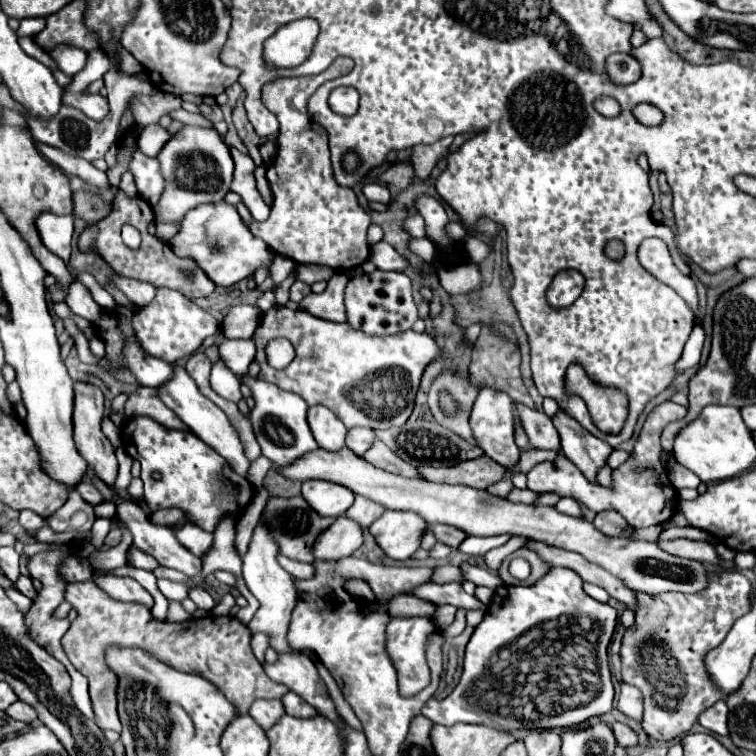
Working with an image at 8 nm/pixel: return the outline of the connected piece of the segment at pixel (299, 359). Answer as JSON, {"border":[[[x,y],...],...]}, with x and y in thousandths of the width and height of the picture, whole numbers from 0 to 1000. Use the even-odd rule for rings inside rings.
{"border":[[[362,403],[360,409],[354,409],[347,417],[344,427],[347,430],[333,443],[333,448],[339,454],[339,478],[344,480],[344,488],[347,488],[341,499],[354,504],[354,507],[365,507],[376,517],[394,520],[397,525],[402,525],[402,530],[407,536],[434,538],[437,544],[442,544],[450,552],[450,557],[460,567],[489,565],[489,567],[497,570],[497,567],[532,565],[540,557],[540,552],[545,549],[548,528],[550,528],[561,488],[571,478],[577,478],[587,470],[587,464],[582,462],[577,448],[571,443],[566,443],[563,438],[550,440],[550,438],[540,435],[540,438],[532,438],[532,440],[524,440],[524,443],[495,446],[495,443],[481,443],[479,438],[471,438],[460,427],[429,425],[429,422],[413,419],[405,411],[381,409],[381,406],[370,406],[370,403]],[[368,446],[381,448],[389,456],[389,464],[392,464],[389,478],[378,488],[362,488],[352,478],[352,456],[354,456],[354,451],[368,448]]]}

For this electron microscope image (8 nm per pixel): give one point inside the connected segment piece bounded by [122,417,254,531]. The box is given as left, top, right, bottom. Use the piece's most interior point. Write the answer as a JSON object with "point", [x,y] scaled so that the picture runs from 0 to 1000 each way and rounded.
{"point":[255,628]}

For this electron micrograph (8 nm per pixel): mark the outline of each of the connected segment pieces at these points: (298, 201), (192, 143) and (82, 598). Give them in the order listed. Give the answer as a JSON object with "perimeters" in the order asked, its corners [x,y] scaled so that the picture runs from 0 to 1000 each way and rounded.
{"perimeters":[[[[447,75],[431,94],[426,94],[423,99],[410,99],[410,102],[368,102],[360,110],[352,110],[347,118],[347,136],[368,155],[370,169],[368,173],[368,205],[362,210],[362,216],[354,221],[354,242],[357,250],[362,255],[362,269],[360,269],[360,279],[357,287],[347,295],[331,295],[331,306],[333,311],[344,313],[362,335],[378,337],[392,348],[415,348],[415,351],[431,351],[442,358],[460,358],[468,353],[476,353],[487,337],[489,337],[489,327],[484,321],[484,306],[487,298],[492,295],[489,282],[484,282],[476,269],[474,261],[466,250],[460,247],[450,247],[442,242],[440,225],[437,212],[437,200],[434,193],[434,181],[429,176],[429,168],[423,168],[421,163],[415,163],[407,155],[407,131],[418,123],[418,118],[431,110],[434,104],[442,102],[452,102],[458,97],[463,97],[468,89],[468,81],[460,75]]],[[[241,168],[209,202],[214,229],[220,237],[220,253],[212,269],[204,274],[206,292],[233,292],[238,295],[249,276],[267,269],[288,269],[299,261],[307,242],[310,213],[302,192],[283,171]]],[[[124,769],[93,771],[87,776],[87,795],[103,808],[103,816],[95,821],[90,837],[82,843],[82,856],[95,880],[106,885],[106,890],[114,893],[119,901],[124,954],[135,967],[148,964],[159,970],[161,964],[153,940],[156,893],[140,880],[143,853],[185,856],[204,872],[222,877],[230,885],[272,896],[296,914],[299,925],[317,938],[317,946],[328,943],[331,930],[336,930],[339,925],[370,925],[376,917],[381,917],[381,909],[368,906],[349,890],[347,877],[339,872],[331,856],[333,837],[307,813],[251,819],[243,824],[206,821],[198,811],[198,803],[188,798],[164,798],[148,792]]]]}

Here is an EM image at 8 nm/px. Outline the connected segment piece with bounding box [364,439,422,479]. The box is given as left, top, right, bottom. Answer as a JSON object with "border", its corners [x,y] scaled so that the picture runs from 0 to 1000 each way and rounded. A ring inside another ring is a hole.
{"border":[[[497,581],[497,586],[481,599],[481,607],[489,610],[492,615],[508,620],[508,623],[534,628],[534,631],[545,631],[545,634],[558,634],[558,628],[553,628],[553,620],[548,615],[524,604],[503,581]]]}

